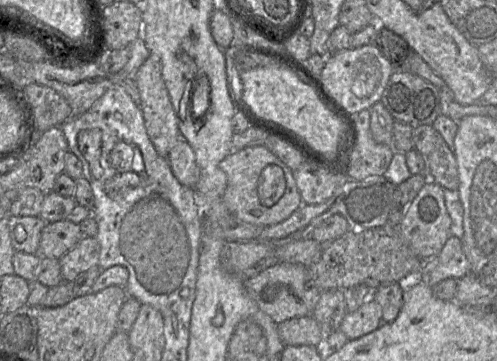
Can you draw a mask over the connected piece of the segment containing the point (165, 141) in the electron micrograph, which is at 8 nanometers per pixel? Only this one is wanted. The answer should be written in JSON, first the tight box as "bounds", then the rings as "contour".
{"bounds":[134,55,180,158],"contour":[[[150,55],[135,73],[134,81],[140,95],[140,109],[147,134],[158,155],[167,158],[170,150],[180,138],[180,134],[176,114],[162,79],[159,59]]]}

